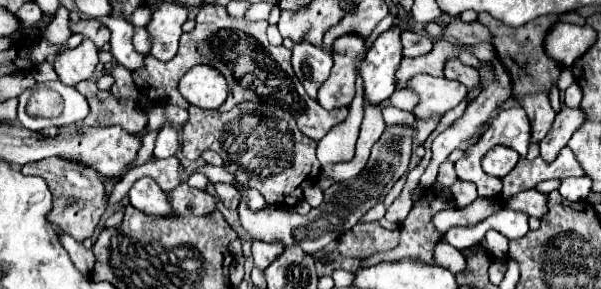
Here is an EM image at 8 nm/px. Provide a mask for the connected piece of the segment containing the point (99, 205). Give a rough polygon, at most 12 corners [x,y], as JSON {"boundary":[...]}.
{"boundary":[[61,156],[25,164],[53,194],[47,220],[79,242],[105,204],[101,176]]}

